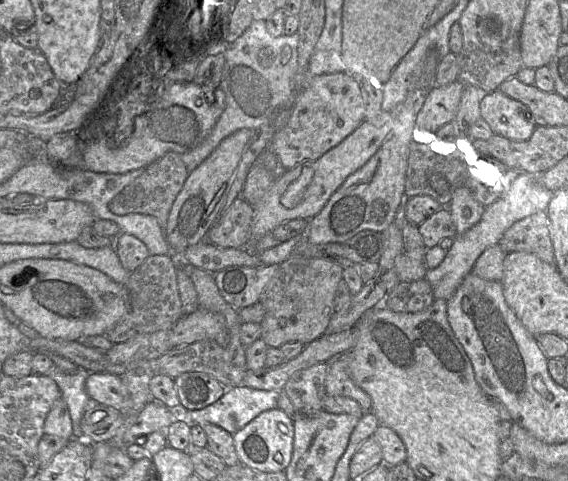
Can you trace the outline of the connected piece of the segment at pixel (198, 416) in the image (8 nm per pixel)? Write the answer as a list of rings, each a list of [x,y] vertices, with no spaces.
[[[243,386],[226,390],[225,394],[210,406],[193,411],[179,409],[176,412],[191,425],[210,423],[234,435],[264,411],[277,408],[278,399],[282,392],[282,390],[260,390]]]

